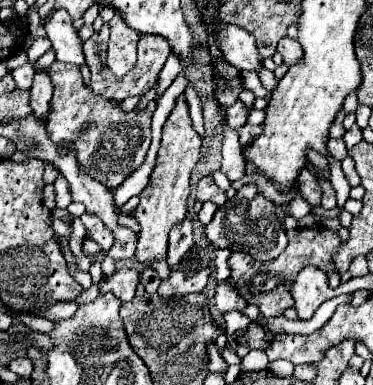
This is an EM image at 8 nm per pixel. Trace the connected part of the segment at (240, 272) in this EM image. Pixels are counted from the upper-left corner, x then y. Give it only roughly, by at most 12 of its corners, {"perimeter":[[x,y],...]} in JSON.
{"perimeter":[[296,227],[268,263],[230,255],[230,277],[264,317],[294,305],[300,269],[334,271],[336,231]]}

